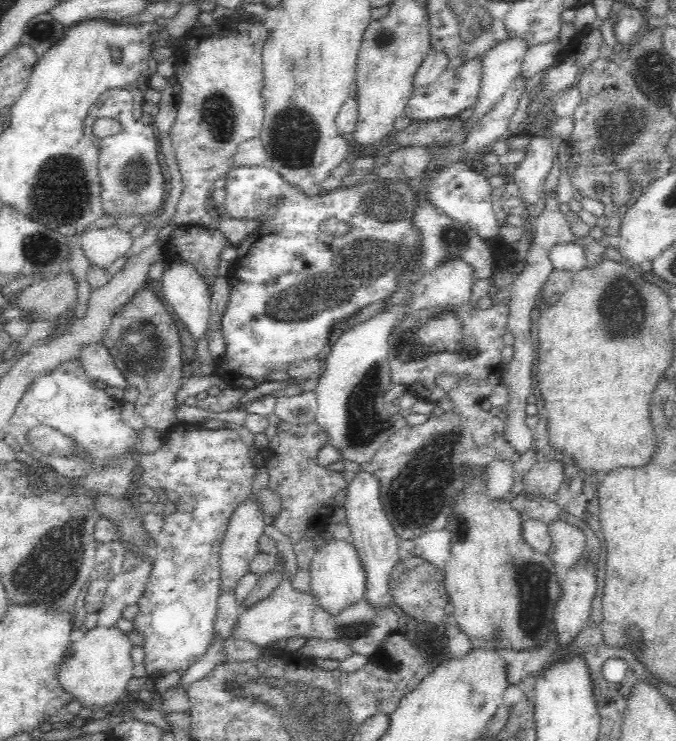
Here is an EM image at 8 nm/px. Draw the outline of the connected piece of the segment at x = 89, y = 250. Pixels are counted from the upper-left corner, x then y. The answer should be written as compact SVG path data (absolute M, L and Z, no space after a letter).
M116 225L110 228L93 226L81 233L77 240L89 262L104 268L126 254L133 242L130 231L121 230Z

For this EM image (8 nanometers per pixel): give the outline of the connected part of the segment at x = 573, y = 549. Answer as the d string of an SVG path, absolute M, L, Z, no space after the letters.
M557 517L549 524L549 535L552 539L552 546L546 553L555 565L566 568L574 564L584 552L586 534L578 526L568 524Z

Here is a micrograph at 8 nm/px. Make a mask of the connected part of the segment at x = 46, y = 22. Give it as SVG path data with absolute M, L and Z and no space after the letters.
M50 12L40 13L22 28L21 44L31 46L38 56L42 56L64 34L65 29Z

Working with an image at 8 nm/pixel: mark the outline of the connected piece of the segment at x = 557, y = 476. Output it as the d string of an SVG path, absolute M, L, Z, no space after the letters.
M559 454L555 458L537 461L523 478L524 492L552 498L565 479L564 465Z

